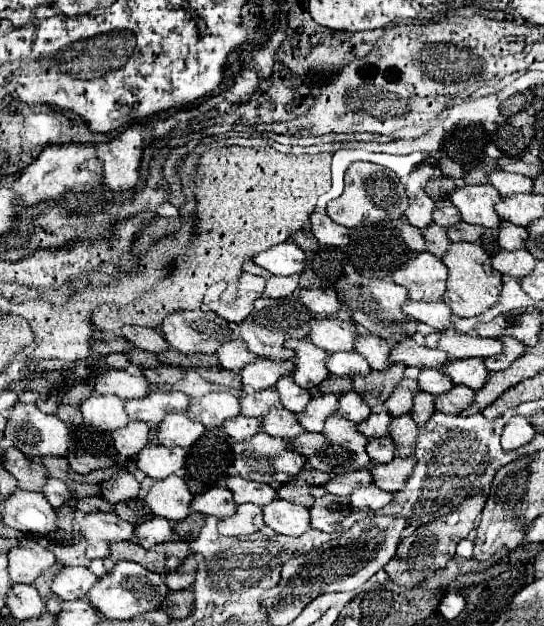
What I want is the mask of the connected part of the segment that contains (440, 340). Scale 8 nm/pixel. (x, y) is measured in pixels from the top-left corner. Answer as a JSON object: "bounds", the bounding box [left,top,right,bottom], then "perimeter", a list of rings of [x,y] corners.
{"bounds":[426,332,504,358],"perimeter":[[[450,332],[426,336],[426,344],[430,348],[444,350],[450,358],[474,358],[474,356],[488,358],[504,350],[504,344],[496,338],[480,338],[480,336],[468,336],[468,334],[456,336]]]}

